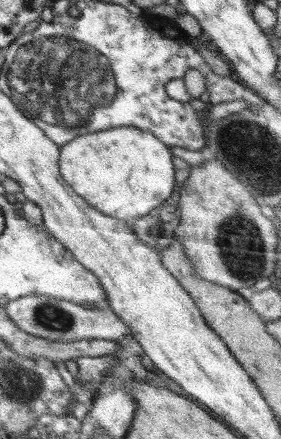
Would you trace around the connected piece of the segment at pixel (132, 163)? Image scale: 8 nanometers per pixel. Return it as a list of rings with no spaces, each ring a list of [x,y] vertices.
[[[121,126],[84,134],[61,146],[61,175],[91,206],[119,220],[149,214],[165,202],[175,188],[171,152],[151,131]]]

